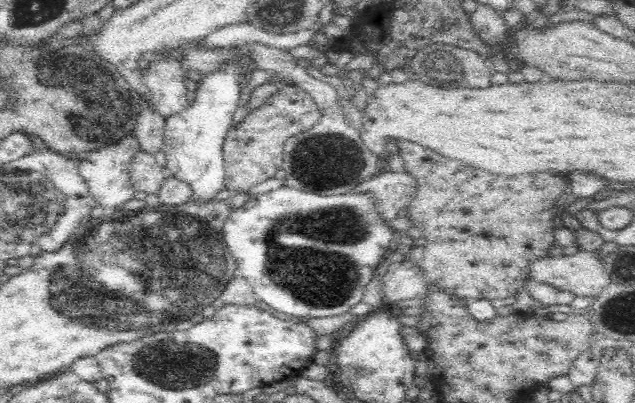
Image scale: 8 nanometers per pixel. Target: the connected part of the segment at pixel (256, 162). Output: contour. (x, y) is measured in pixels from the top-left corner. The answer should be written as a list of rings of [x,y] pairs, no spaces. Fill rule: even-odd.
[[[287,82],[278,89],[260,107],[251,110],[242,121],[236,122],[228,130],[223,145],[226,174],[222,195],[247,193],[251,186],[275,178],[283,170],[283,147],[287,140],[312,129],[321,120],[317,104],[299,86]]]

